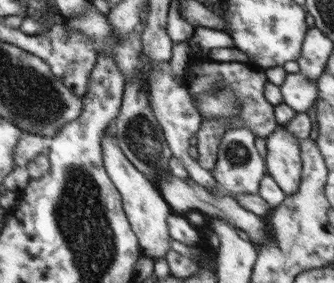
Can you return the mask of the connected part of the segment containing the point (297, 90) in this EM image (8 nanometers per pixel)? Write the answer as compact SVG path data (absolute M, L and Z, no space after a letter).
M287 72L278 86L283 104L287 104L295 113L306 113L318 100L315 82L309 82L301 73Z

